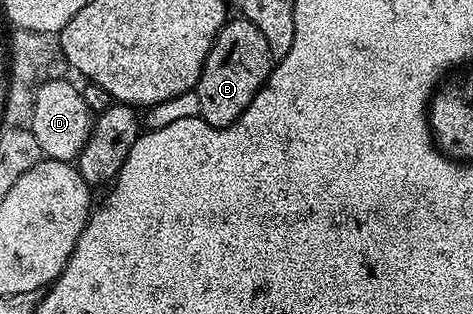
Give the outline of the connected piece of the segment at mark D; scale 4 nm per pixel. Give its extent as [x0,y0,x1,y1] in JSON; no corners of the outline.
[28,76,92,163]

